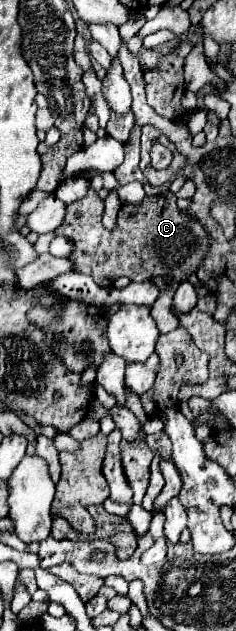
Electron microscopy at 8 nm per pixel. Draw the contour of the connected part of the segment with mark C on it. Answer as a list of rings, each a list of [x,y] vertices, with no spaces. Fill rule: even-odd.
[[[89,190],[85,198],[67,206],[65,222],[57,228],[57,234],[73,240],[73,252],[69,258],[77,264],[77,272],[91,274],[101,286],[113,286],[121,276],[127,276],[133,282],[151,280],[155,276],[161,276],[165,282],[181,282],[187,280],[189,274],[195,274],[209,254],[209,234],[197,220],[179,210],[177,198],[171,192],[147,196],[141,204],[123,204],[117,214],[117,228],[111,232],[101,222],[103,214],[105,202]],[[171,274],[183,276],[173,278]]]

